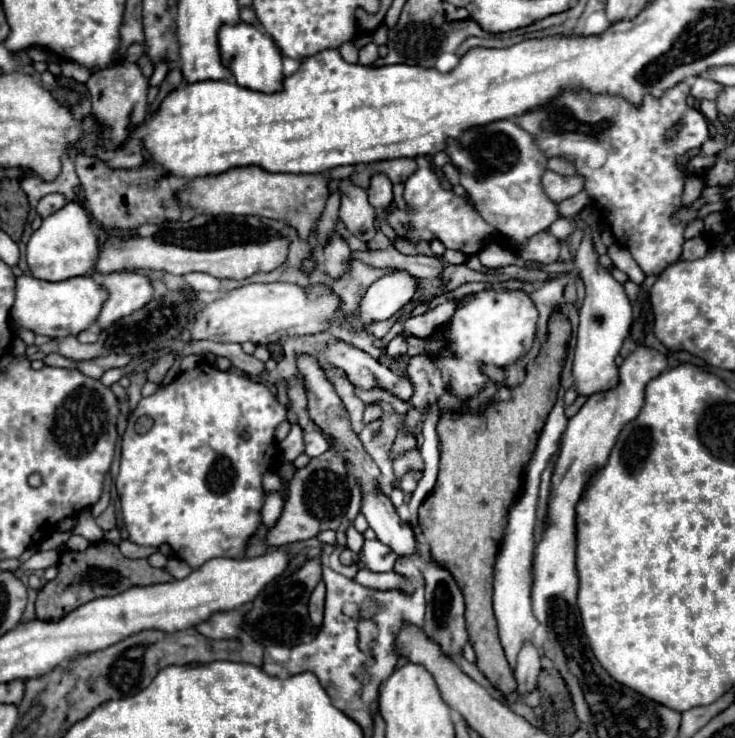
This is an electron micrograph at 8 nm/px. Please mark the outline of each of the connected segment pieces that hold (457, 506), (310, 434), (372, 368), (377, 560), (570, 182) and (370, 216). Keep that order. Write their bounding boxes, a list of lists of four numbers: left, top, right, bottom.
[[418,313,570,697],[304,431,330,457],[324,341,412,399],[358,539,398,571],[542,171,584,203],[340,179,376,241]]

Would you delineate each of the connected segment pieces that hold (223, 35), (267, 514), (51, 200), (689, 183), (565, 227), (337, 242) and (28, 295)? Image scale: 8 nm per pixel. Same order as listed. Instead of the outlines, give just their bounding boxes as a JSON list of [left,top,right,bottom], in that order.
[[218,23,282,93],[262,493,284,529],[36,193,68,217],[682,175,706,205],[548,217,574,241],[324,233,350,279],[10,275,106,339]]

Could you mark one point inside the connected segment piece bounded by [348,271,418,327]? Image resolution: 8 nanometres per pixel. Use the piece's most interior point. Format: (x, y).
(387, 295)

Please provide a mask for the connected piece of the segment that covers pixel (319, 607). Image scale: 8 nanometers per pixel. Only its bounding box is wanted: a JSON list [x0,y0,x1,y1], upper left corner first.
[308,581,324,625]

